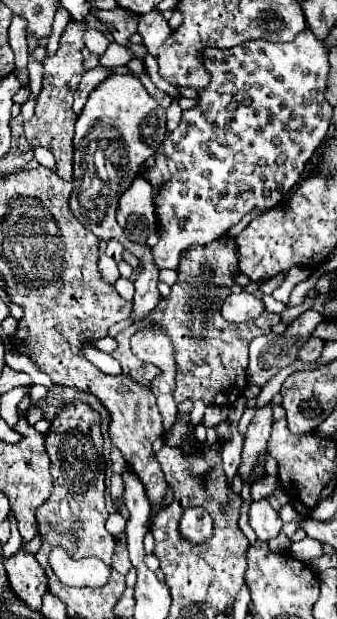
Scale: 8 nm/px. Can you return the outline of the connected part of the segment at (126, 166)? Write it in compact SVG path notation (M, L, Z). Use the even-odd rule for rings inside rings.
M110 75L110 79L102 81L88 97L88 103L82 109L82 115L76 121L76 135L74 135L74 191L70 199L70 209L72 213L80 219L80 223L90 229L98 239L108 241L108 239L118 239L126 251L130 251L140 263L142 263L142 273L140 273L140 289L136 289L134 295L134 309L132 309L132 319L144 319L148 313L158 305L160 293L158 293L158 267L152 259L152 251L146 245L146 251L140 251L138 243L126 241L126 237L120 231L120 225L116 223L116 209L118 209L118 199L120 195L128 189L132 179L138 175L140 165L152 157L158 147L162 145L166 137L166 117L164 109L148 95L144 85L136 75Z

